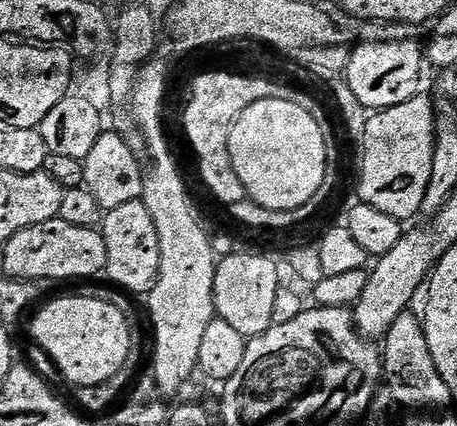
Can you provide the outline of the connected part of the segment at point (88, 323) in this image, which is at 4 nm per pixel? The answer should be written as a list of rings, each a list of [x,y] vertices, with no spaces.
[[[66,295],[47,307],[37,308],[38,316],[30,323],[34,339],[58,366],[58,371],[75,388],[95,387],[108,381],[125,363],[131,362],[130,323],[114,303],[93,299],[90,295]]]

